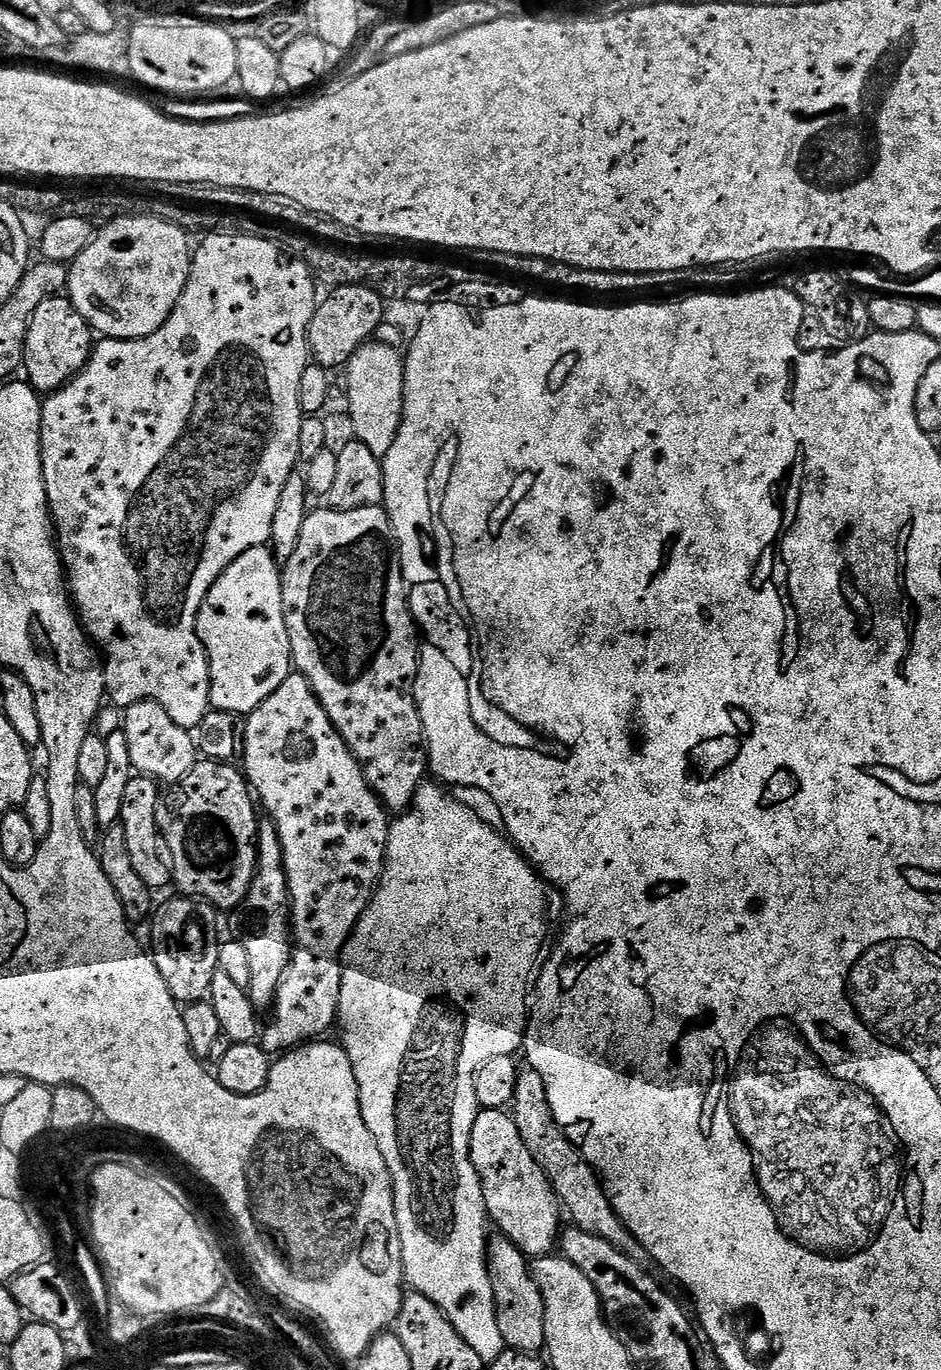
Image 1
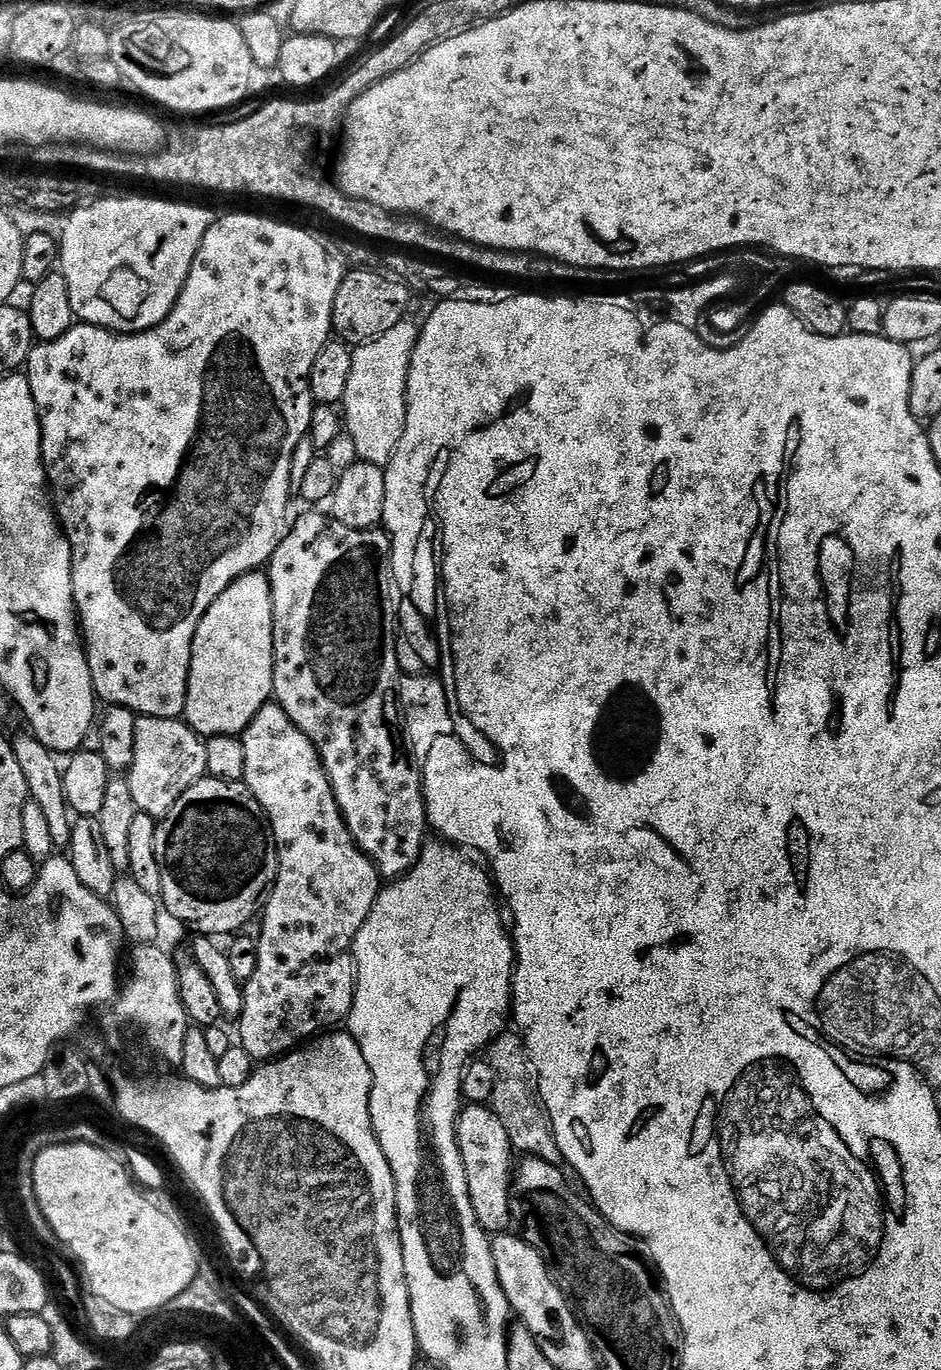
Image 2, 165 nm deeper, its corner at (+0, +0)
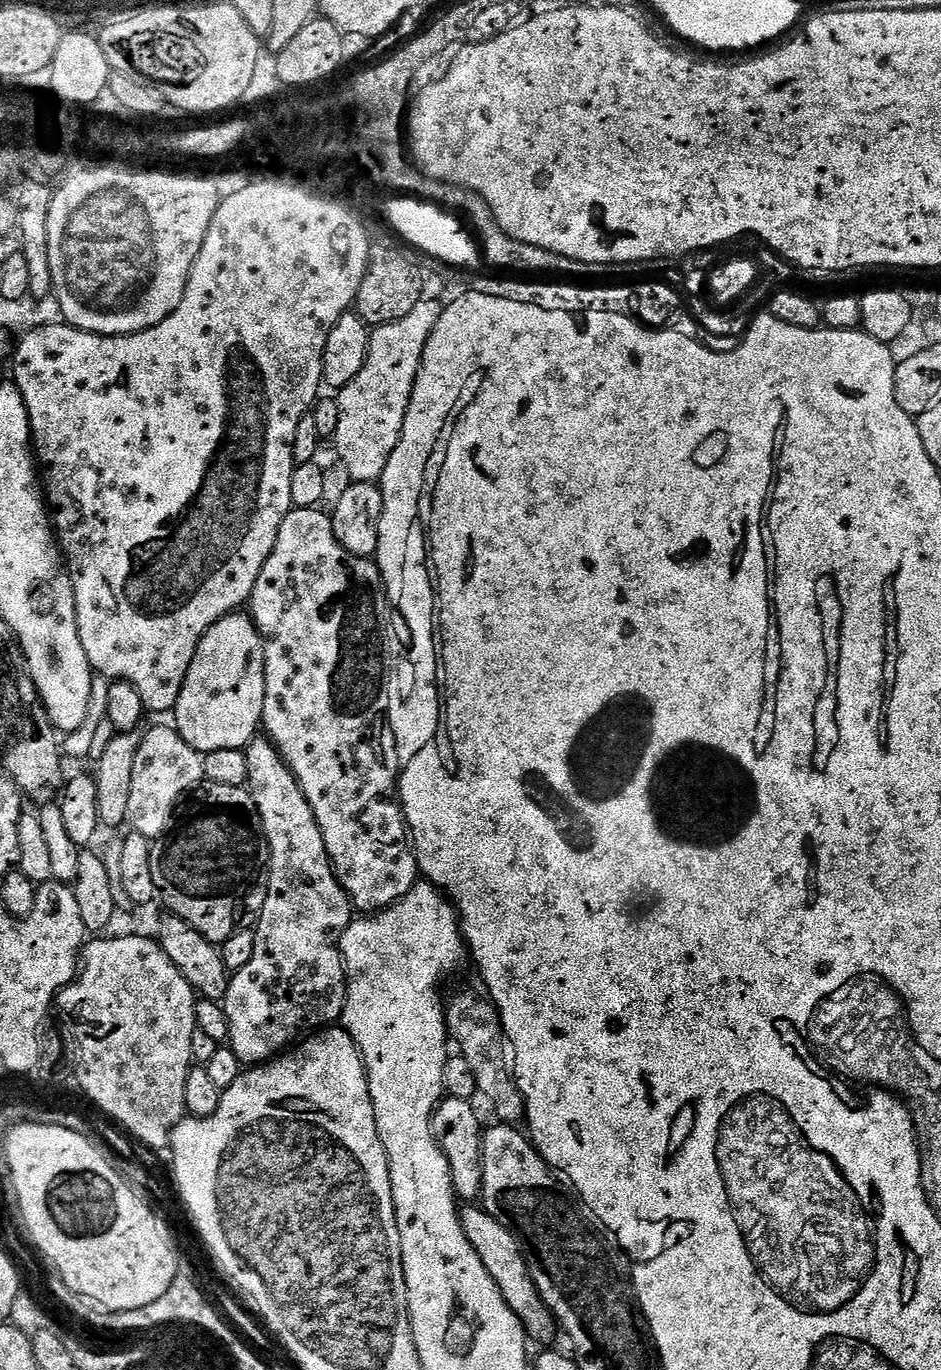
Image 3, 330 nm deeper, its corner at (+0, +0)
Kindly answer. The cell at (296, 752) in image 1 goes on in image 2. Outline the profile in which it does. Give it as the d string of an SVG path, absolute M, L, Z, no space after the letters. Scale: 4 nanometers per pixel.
M275 702L264 704L262 710L258 710L258 714L254 714L248 727L244 729L242 739L246 746L246 774L243 781L254 794L254 798L258 798L264 813L268 815L268 827L272 829L272 841L276 844L276 853L278 854L278 874L262 908L264 925L261 926L260 936L258 935L256 940L258 970L254 970L254 978L250 978L244 984L244 1005L238 1021L238 1027L240 1027L238 1044L239 1047L246 1050L246 1054L252 1056L253 1061L271 1062L301 1047L302 1042L311 1041L317 1034L343 1025L352 1013L352 1003L356 993L356 965L352 958L352 942L356 939L358 930L362 930L362 926L378 898L382 887L382 877L373 866L372 860L354 842L354 838L344 821L344 816L340 812L338 802L334 798L334 790L330 786L324 763L320 760L314 742L310 742L310 738L306 738L306 734L302 734L302 730L298 730L298 726L294 726L294 722L290 722L286 710L280 704Z

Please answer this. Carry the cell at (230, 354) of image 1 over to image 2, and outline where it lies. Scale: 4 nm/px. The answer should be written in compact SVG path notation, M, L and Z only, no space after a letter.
M232 212L221 220L220 217L213 219L190 266L190 274L178 302L172 307L172 313L156 328L121 334L76 322L70 331L62 334L62 338L37 343L28 356L26 375L40 413L46 483L56 519L64 529L64 537L70 542L76 615L84 650L88 653L92 685L105 705L129 708L137 717L181 719L188 697L190 658L198 622L202 622L218 594L225 592L247 572L263 569L274 550L282 546L290 527L288 495L294 492L290 466L294 450L298 442L308 436L312 421L314 401L310 374L314 360L328 345L334 332L334 302L338 298L338 286L342 286L346 275L345 265L341 264L335 264L328 257L327 246L304 228L271 220L268 216L255 216L252 212Z

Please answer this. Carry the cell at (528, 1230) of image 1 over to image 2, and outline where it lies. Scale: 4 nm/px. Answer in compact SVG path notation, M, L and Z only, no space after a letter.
M483 1104L461 1107L456 1120L456 1141L462 1154L462 1166L466 1166L466 1186L474 1214L489 1234L503 1233L509 1227L512 1211L512 1181L514 1179L514 1149L506 1134L506 1126L498 1122L498 1114Z

